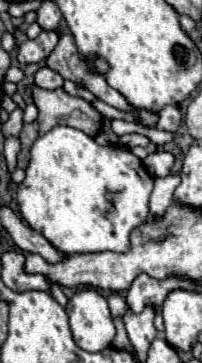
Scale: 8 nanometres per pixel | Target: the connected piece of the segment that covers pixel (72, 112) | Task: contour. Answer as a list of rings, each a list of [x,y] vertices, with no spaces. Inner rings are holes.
[[[32,87],[32,97],[34,97],[34,105],[38,107],[38,117],[36,117],[36,121],[32,121],[32,123],[26,123],[24,125],[24,129],[22,129],[22,133],[20,133],[20,141],[22,141],[22,149],[20,149],[20,153],[18,153],[18,167],[20,169],[26,169],[26,165],[28,165],[28,159],[30,159],[30,147],[32,147],[32,143],[40,137],[40,133],[42,131],[50,131],[54,125],[58,125],[58,123],[62,123],[62,125],[70,125],[70,127],[74,127],[74,129],[80,129],[80,131],[84,131],[86,135],[90,135],[90,137],[96,137],[98,133],[100,133],[100,129],[102,129],[102,115],[92,107],[92,103],[88,103],[86,99],[82,99],[82,97],[72,97],[72,95],[68,95],[64,89],[54,89],[54,91],[46,91],[46,89],[40,89],[40,87]]]

